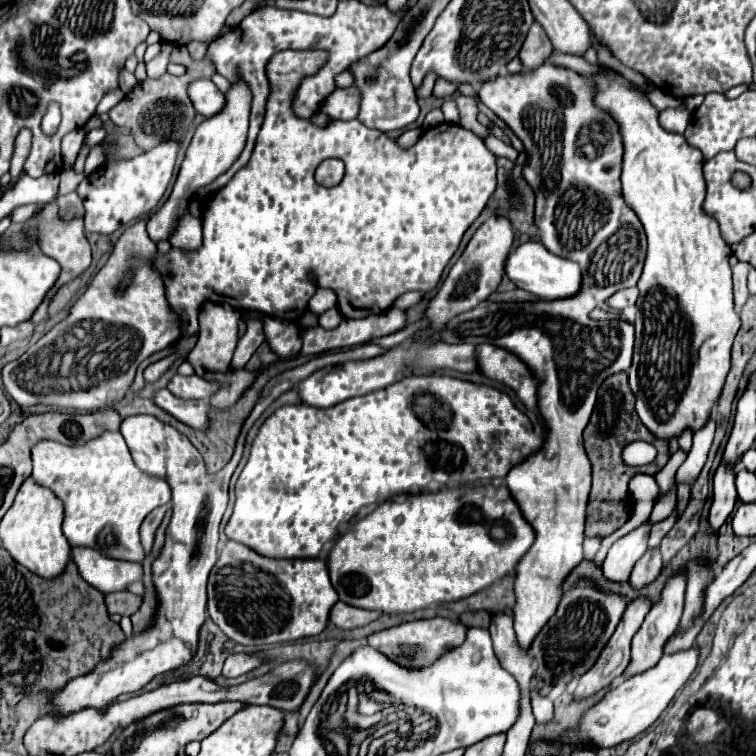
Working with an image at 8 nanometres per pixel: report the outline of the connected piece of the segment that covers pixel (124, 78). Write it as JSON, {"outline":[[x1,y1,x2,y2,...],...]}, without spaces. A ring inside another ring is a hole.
{"outline":[[126,69,120,71,120,89,122,89,124,93,130,93,136,83,138,83,138,81,136,81,136,77,134,77,130,71,126,71]]}

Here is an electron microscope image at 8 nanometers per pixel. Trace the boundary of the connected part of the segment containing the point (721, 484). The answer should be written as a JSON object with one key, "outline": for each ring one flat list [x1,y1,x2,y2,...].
{"outline":[[720,463,720,467,716,469,714,475,714,501,710,507,710,527,716,531,722,527,722,523,728,519,728,515,732,513,738,495,736,495,736,487,734,487,734,477,738,471,738,463]]}

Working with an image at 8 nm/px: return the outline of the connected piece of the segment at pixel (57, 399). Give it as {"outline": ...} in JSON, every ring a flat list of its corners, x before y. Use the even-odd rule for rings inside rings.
{"outline":[[150,215,122,233,108,263,92,279,86,293,74,303,70,315,52,327,18,361,12,361,2,369,4,389,18,405,44,403,54,409,74,411,110,407,124,397,134,381,138,365,148,355,166,349,180,339,180,325,164,297,164,283,150,265,156,243,148,237,148,221],[126,267,134,267,134,279,124,295,118,297,114,287]]}

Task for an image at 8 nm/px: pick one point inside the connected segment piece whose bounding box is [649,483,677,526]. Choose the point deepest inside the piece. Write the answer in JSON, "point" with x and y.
{"point":[664,505]}

